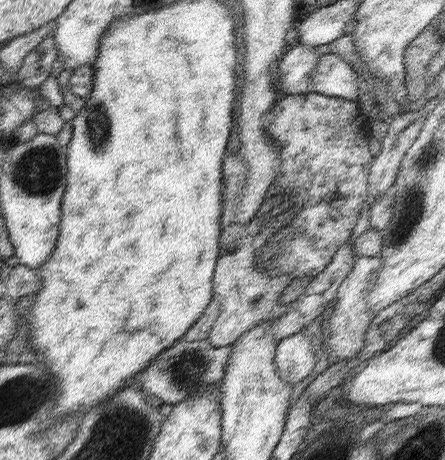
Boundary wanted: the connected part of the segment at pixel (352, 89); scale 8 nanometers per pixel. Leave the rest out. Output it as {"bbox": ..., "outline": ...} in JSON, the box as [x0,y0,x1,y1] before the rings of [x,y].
{"bbox":[311,52,360,101],"outline":[[[333,52],[321,55],[311,76],[312,92],[356,101],[360,96],[358,75],[340,55]]]}

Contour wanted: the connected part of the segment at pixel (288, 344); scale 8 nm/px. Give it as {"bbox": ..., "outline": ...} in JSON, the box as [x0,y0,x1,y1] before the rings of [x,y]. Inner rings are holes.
{"bbox":[275,330,318,385],"outline":[[[306,330],[292,334],[292,336],[284,337],[276,348],[275,363],[278,364],[278,373],[282,377],[282,381],[295,385],[308,377],[317,366],[318,362],[318,342],[310,339],[306,334]]]}

